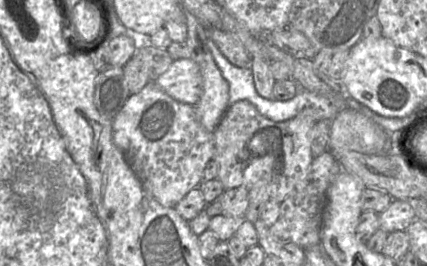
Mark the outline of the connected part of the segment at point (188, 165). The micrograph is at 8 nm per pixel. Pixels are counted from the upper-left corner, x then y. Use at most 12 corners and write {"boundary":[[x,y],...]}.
{"boundary":[[155,81],[113,119],[143,187],[175,207],[203,182],[213,132]]}

